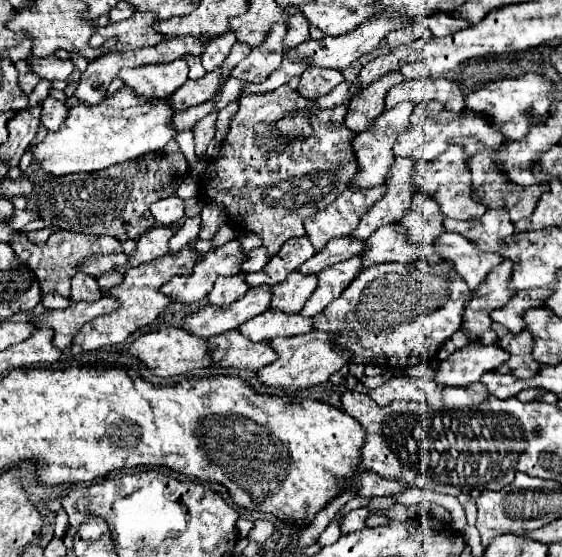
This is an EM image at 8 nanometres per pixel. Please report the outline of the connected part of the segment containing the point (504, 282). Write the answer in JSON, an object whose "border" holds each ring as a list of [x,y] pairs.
{"border":[[[504,259],[494,267],[484,283],[474,291],[472,301],[464,309],[462,329],[468,331],[470,343],[496,343],[496,331],[492,329],[490,313],[504,307],[514,297],[514,291],[508,287],[512,279],[514,261]]]}

